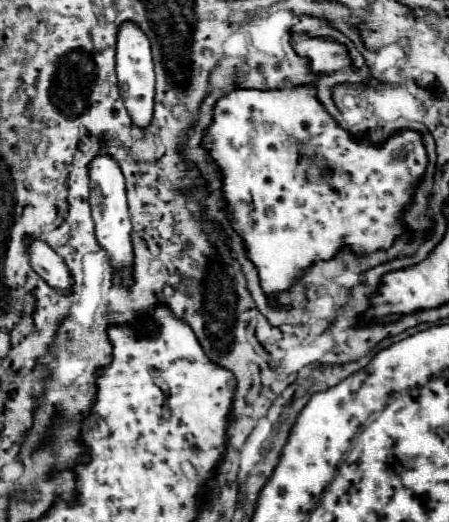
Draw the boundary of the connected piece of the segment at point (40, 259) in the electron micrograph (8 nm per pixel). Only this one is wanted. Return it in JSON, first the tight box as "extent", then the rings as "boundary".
{"extent":[29,240,73,294],"boundary":[[[33,240],[29,246],[29,258],[31,258],[31,266],[33,270],[55,290],[67,294],[71,290],[73,284],[73,276],[67,268],[67,264],[63,262],[63,258],[45,242],[41,240]]]}

